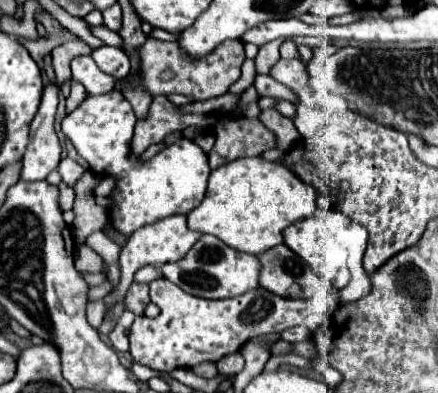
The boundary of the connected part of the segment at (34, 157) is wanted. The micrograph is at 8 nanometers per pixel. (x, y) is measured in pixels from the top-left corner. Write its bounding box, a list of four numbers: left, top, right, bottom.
[20,83,62,181]

